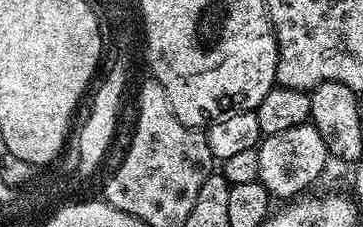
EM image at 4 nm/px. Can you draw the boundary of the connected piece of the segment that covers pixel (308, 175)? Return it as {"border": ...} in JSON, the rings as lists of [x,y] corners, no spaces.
{"border":[[[311,121],[298,124],[298,128],[285,128],[282,132],[263,135],[254,151],[256,157],[255,177],[268,189],[276,200],[292,200],[303,195],[320,177],[330,163],[326,140]]]}

